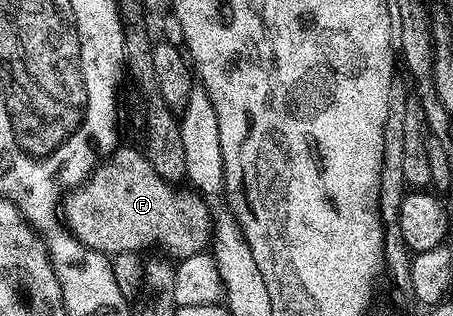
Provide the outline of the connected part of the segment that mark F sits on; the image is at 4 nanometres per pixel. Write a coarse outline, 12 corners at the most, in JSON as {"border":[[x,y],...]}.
{"border":[[118,146],[64,197],[97,252],[210,247],[200,202]]}

